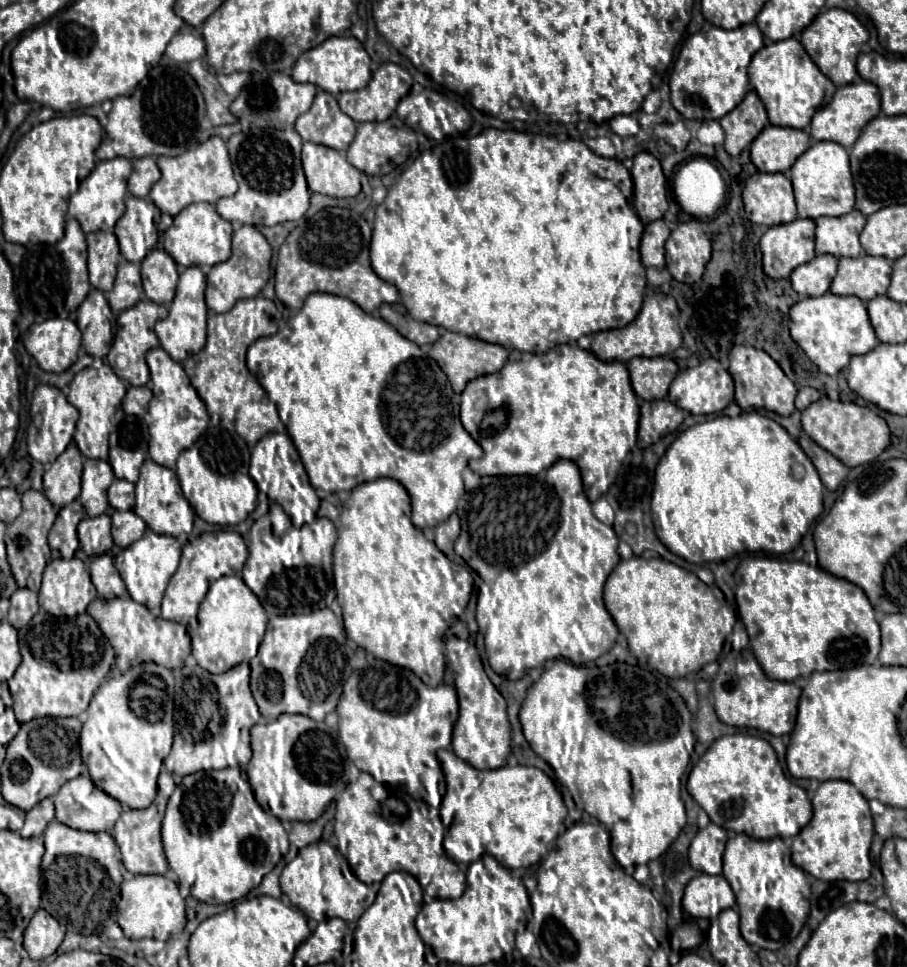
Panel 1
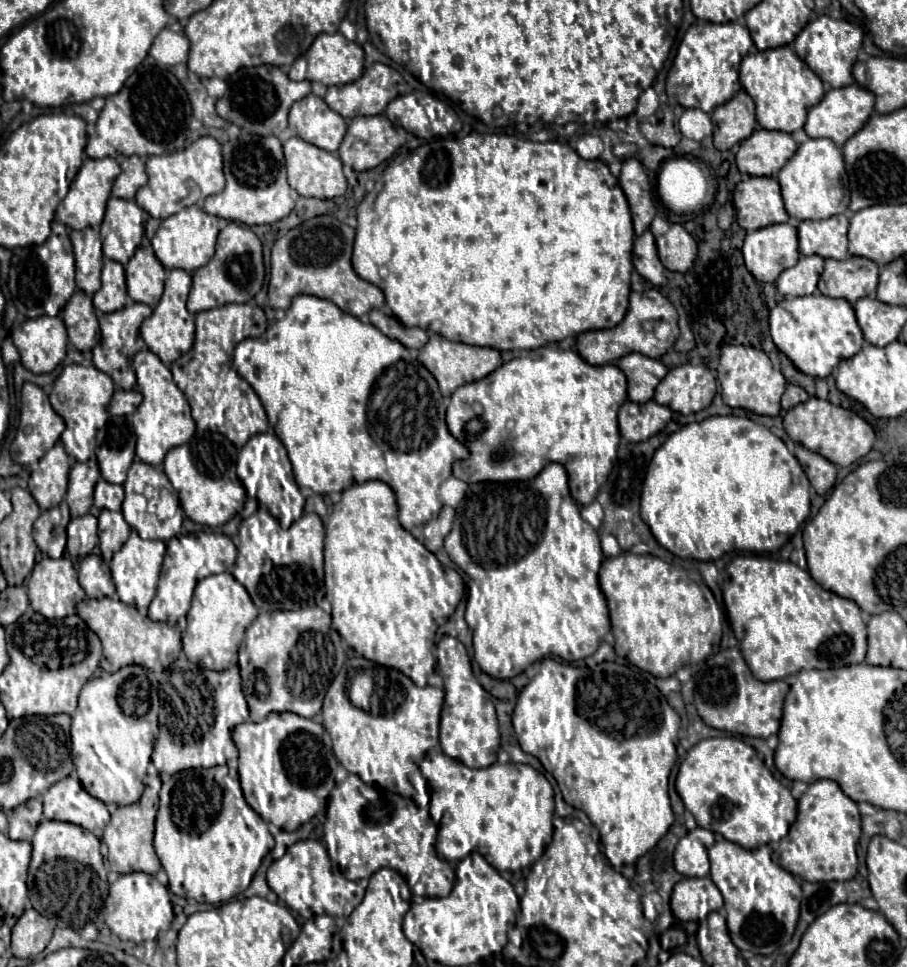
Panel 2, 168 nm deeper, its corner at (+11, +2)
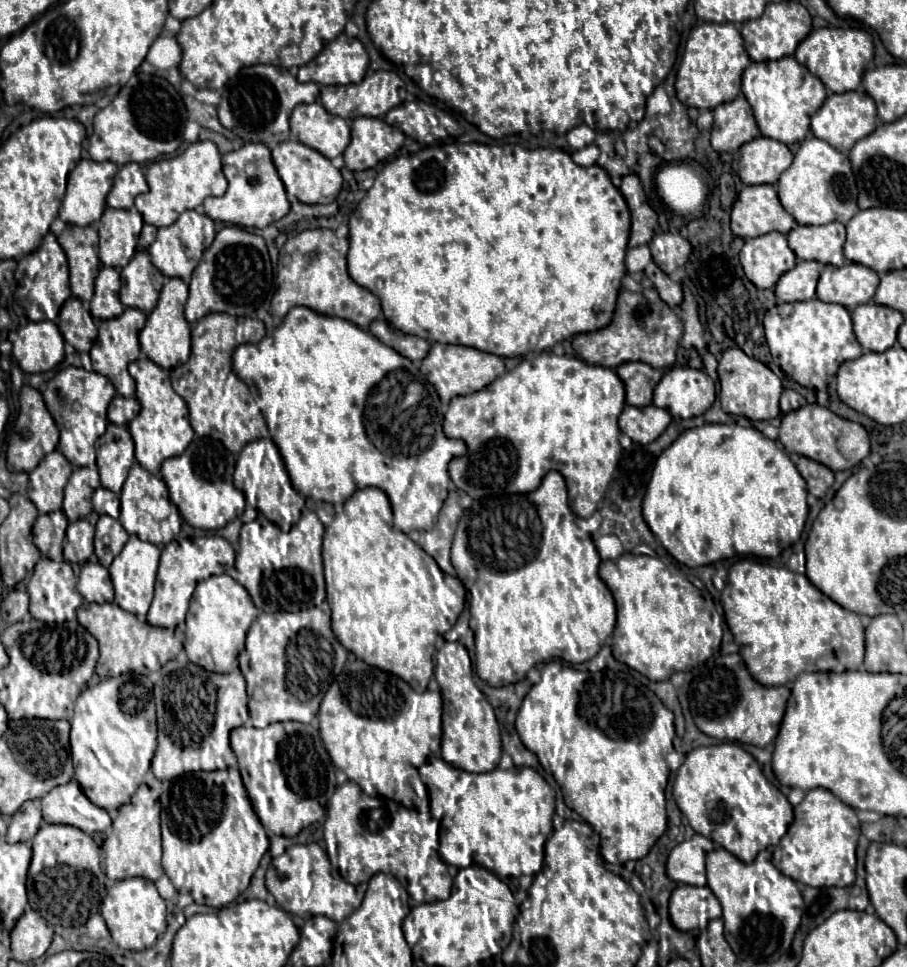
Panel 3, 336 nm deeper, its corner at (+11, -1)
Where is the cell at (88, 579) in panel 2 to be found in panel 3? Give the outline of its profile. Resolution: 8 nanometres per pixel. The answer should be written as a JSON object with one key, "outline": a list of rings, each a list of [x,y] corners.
{"outline":[[[87,562],[81,566],[77,592],[87,602],[113,602],[113,584],[109,578],[109,572],[99,562]]]}

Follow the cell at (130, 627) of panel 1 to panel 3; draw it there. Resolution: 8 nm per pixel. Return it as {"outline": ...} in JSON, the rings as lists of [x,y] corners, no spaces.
{"outline":[[[83,604],[77,610],[77,620],[81,626],[85,626],[99,644],[99,660],[96,665],[96,673],[101,677],[119,676],[125,672],[135,674],[151,674],[161,668],[159,658],[149,650],[147,646],[147,634],[151,626],[147,622],[139,622],[133,614],[121,610],[117,604]]]}

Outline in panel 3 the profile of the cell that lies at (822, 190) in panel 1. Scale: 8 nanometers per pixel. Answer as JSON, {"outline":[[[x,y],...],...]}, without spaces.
{"outline":[[[809,136],[801,142],[793,164],[781,174],[777,182],[779,200],[783,208],[799,224],[829,224],[829,222],[849,222],[857,212],[857,184],[851,170],[851,162],[845,154],[829,146],[825,140]]]}

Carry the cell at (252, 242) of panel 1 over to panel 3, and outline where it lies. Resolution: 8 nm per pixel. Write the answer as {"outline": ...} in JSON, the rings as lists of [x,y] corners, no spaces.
{"outline":[[[225,226],[217,232],[209,250],[205,250],[189,284],[189,298],[185,304],[187,322],[197,322],[209,312],[223,312],[231,316],[255,318],[257,308],[273,294],[273,266],[265,240],[257,234],[237,226]]]}

